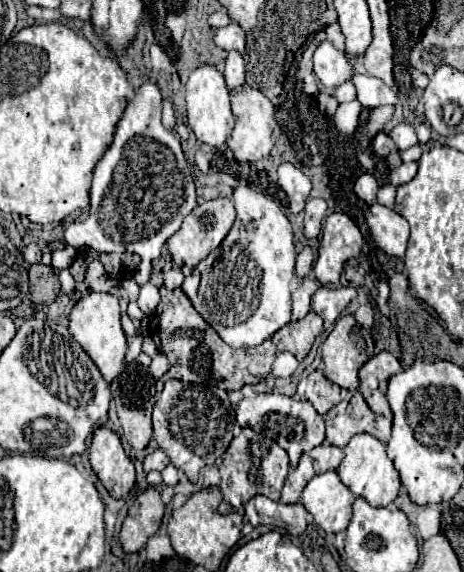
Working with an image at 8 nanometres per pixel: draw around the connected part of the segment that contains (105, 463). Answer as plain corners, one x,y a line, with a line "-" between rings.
98,427
90,443
90,463
102,485
114,499
128,495
134,487
134,463
124,453
124,447
114,431

